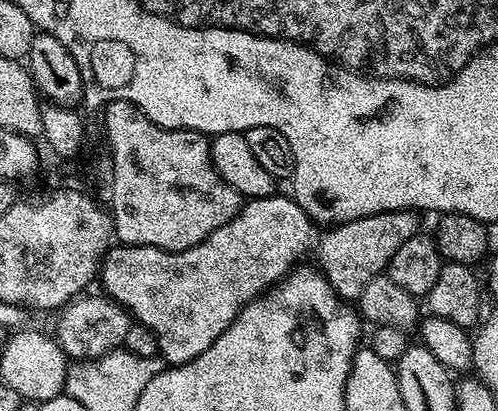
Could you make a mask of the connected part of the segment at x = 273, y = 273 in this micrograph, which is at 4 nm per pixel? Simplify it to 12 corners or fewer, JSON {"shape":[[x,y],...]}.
{"shape":[[248,200],[185,251],[107,250],[102,292],[197,359],[310,260],[344,301],[421,229],[414,209],[320,228]]}

